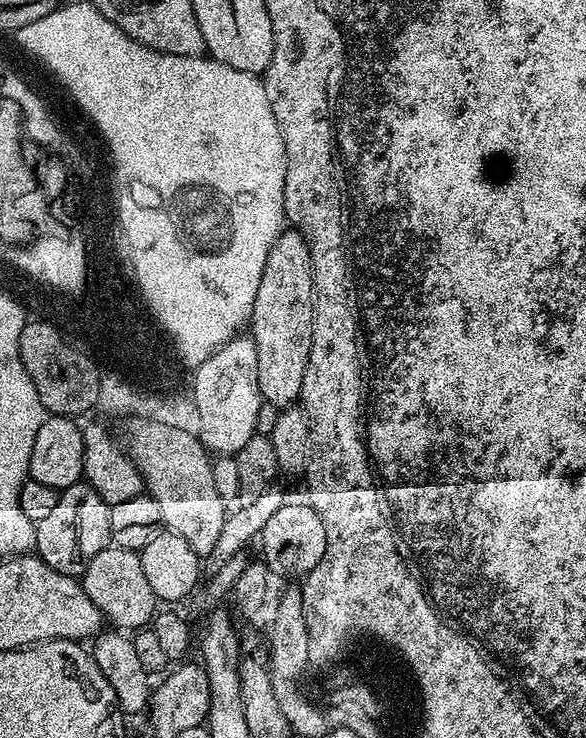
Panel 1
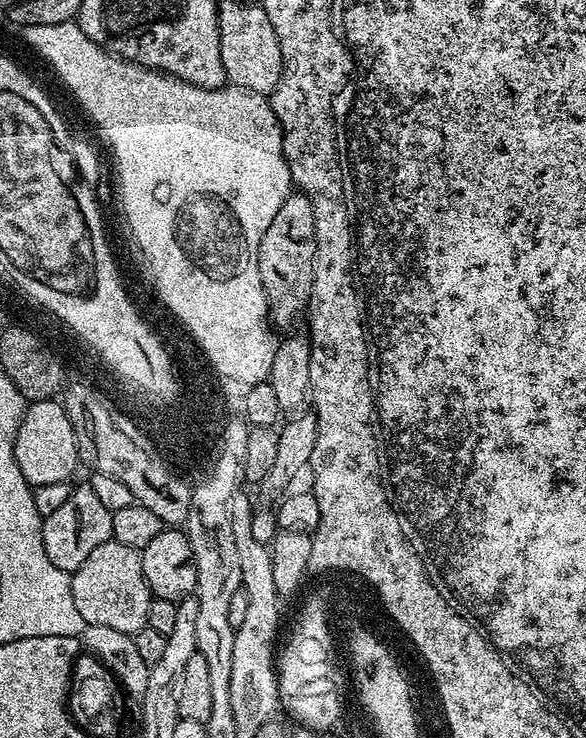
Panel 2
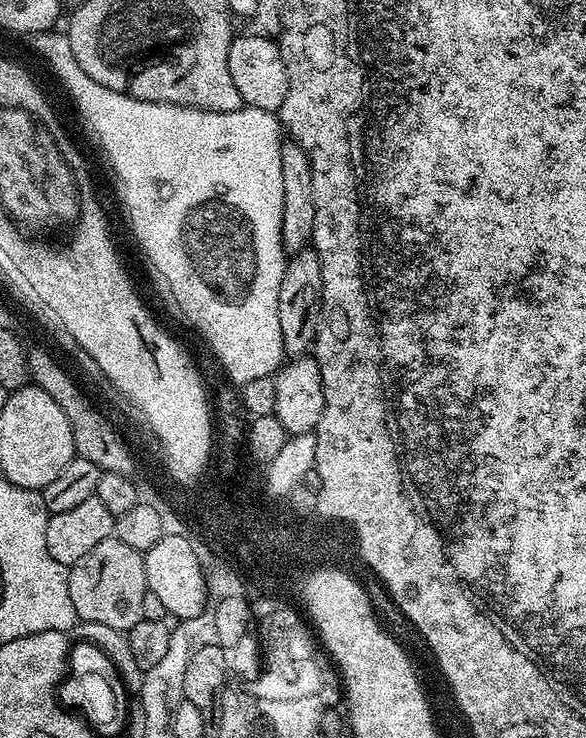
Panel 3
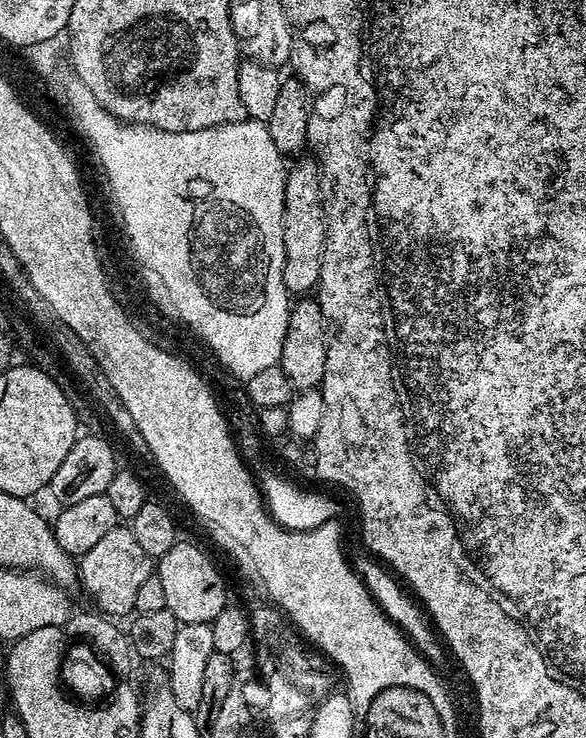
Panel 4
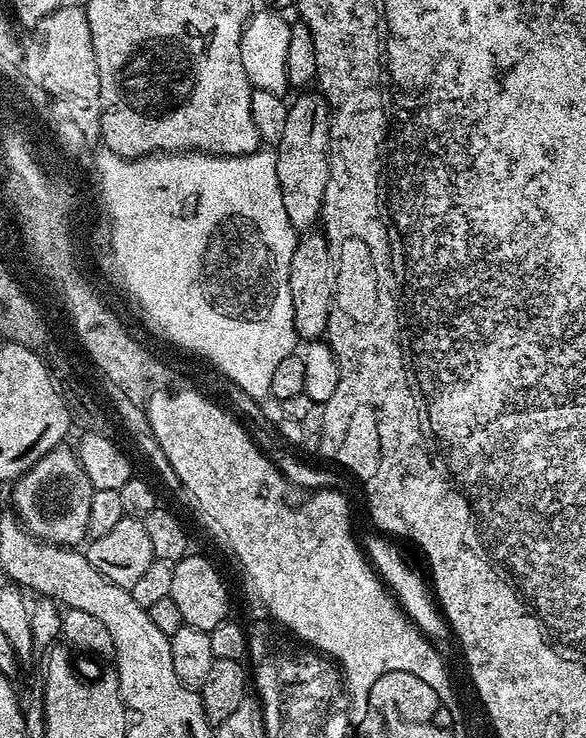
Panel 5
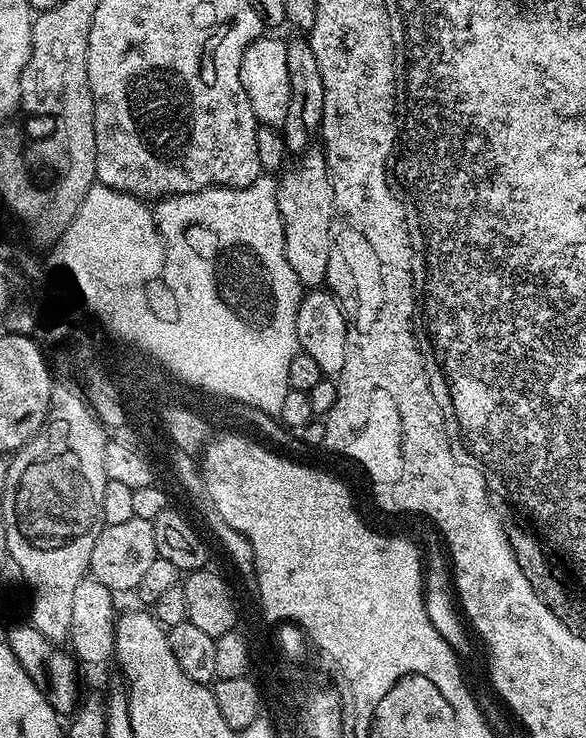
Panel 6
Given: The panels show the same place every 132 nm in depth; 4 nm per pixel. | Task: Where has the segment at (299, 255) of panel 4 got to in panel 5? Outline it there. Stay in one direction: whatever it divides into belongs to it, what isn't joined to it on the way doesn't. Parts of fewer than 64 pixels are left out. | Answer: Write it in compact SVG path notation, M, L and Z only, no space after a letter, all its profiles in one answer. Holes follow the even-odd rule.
M304 90L295 101L289 103L286 114L286 131L282 133L280 143L275 145L276 169L278 170L278 186L282 190L282 206L286 209L286 218L290 218L290 226L297 233L309 231L312 223L319 221L324 207L326 182L328 181L328 121L330 113L323 92L319 90Z

